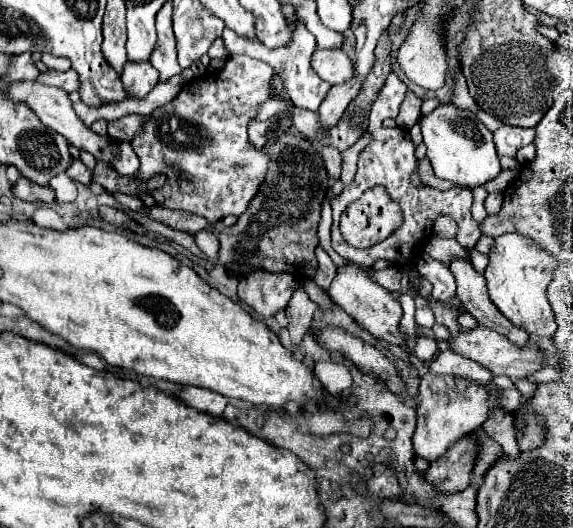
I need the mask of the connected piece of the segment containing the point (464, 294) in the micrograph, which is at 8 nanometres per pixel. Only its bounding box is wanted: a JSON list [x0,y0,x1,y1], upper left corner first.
[450,258,528,346]

